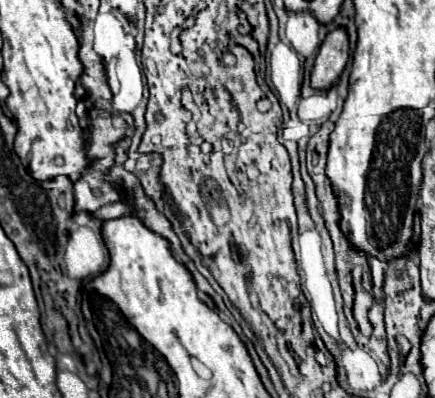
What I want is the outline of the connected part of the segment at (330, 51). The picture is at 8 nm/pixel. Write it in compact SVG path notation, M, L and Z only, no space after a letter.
M336 27L326 35L312 69L312 87L330 89L348 63L348 31Z

